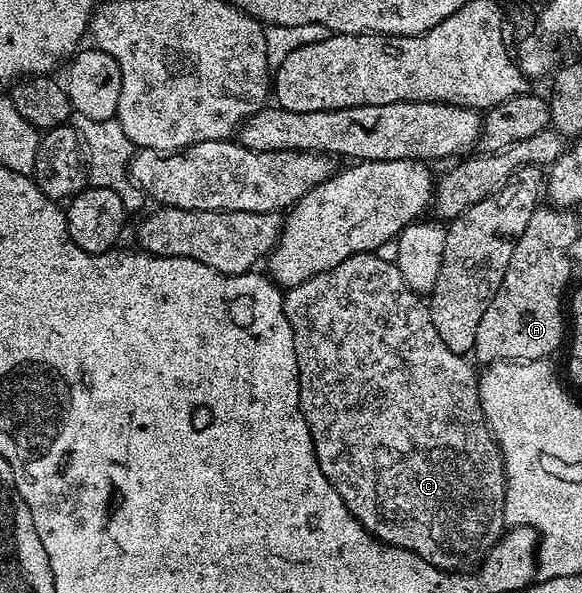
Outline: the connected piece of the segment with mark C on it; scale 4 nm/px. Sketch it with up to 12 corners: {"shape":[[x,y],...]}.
{"shape":[[396,263],[288,288],[317,464],[440,571],[501,538],[505,462]]}

